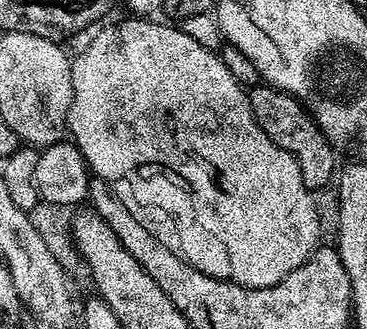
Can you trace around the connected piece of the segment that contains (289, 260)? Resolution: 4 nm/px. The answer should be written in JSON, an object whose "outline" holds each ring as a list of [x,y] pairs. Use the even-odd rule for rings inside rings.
{"outline":[[[154,18],[130,19],[134,20],[122,20],[119,24],[108,25],[107,28],[99,27],[97,29],[99,32],[91,38],[90,45],[78,56],[75,55],[71,61],[73,98],[72,106],[69,107],[67,131],[71,134],[73,143],[84,154],[86,165],[90,167],[91,173],[99,180],[106,181],[110,176],[118,176],[118,172],[126,172],[126,168],[134,168],[134,164],[138,164],[138,160],[150,160],[157,165],[165,165],[169,175],[175,181],[180,182],[180,188],[184,190],[183,193],[186,196],[200,196],[198,208],[208,210],[208,212],[202,210],[202,212],[185,219],[190,225],[183,232],[182,240],[181,255],[186,263],[203,272],[205,276],[213,276],[216,280],[229,280],[231,284],[239,284],[245,288],[276,286],[284,277],[292,274],[292,270],[296,270],[305,260],[310,259],[314,249],[319,247],[318,236],[323,235],[322,227],[318,221],[318,205],[315,193],[308,186],[304,186],[304,178],[300,174],[300,166],[296,162],[296,158],[292,158],[292,154],[288,154],[288,150],[280,150],[280,146],[276,146],[276,142],[272,142],[272,138],[268,138],[268,134],[264,134],[264,130],[260,130],[260,122],[256,122],[256,118],[252,114],[247,89],[240,82],[236,82],[236,78],[232,78],[228,66],[224,66],[221,55],[215,49],[200,46],[200,42],[196,42],[196,38],[188,38],[188,34],[181,27],[173,28],[170,24],[157,24]],[[176,150],[180,152],[180,158],[182,158],[182,150],[196,150],[204,156],[200,162],[198,160],[190,162],[190,166],[188,166],[181,181],[180,174],[176,174],[176,170],[173,170]]]}

